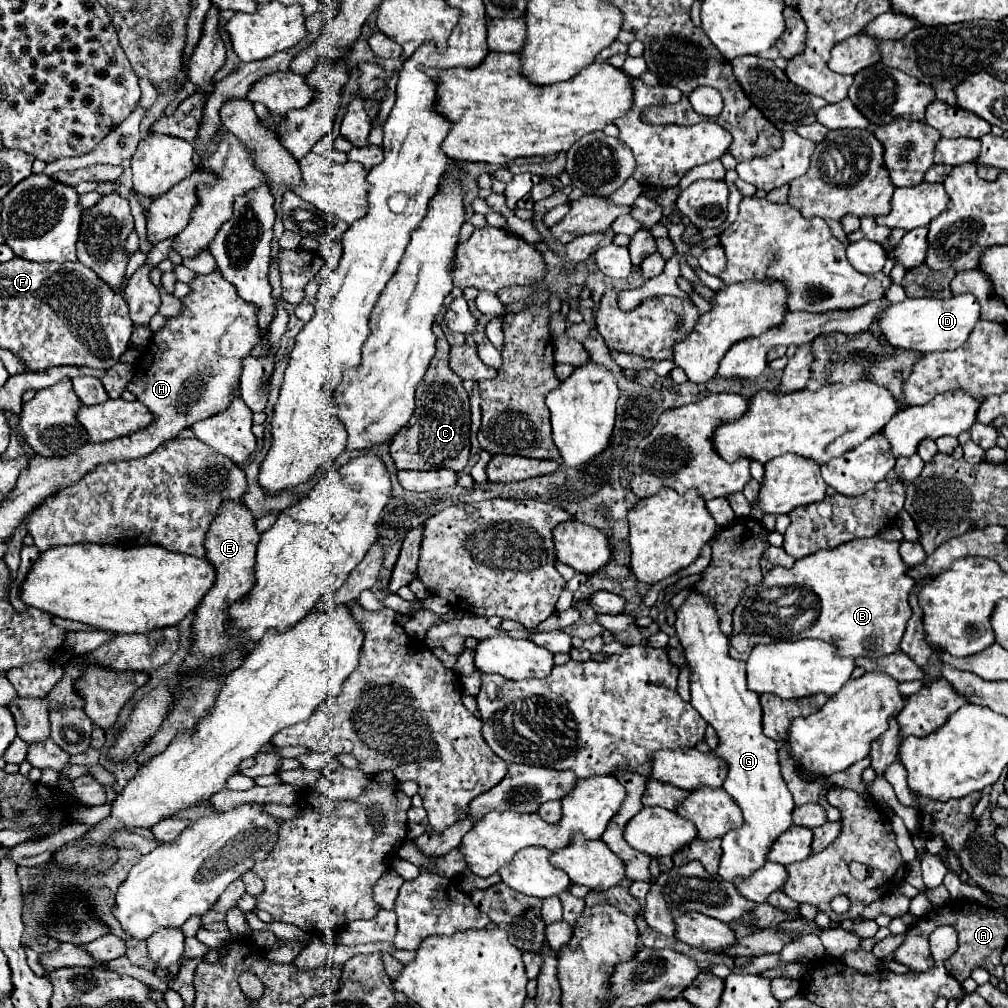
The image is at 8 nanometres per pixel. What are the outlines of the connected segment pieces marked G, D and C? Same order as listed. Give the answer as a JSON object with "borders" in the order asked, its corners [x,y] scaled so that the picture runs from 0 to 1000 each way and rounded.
{"borders":[[[[685,585],[679,599],[671,605],[669,621],[685,663],[685,696],[712,728],[714,736],[708,742],[708,750],[718,752],[722,758],[716,782],[730,794],[738,810],[734,821],[716,829],[712,869],[720,873],[728,873],[730,869],[740,871],[760,857],[760,847],[766,835],[786,819],[788,794],[774,768],[774,740],[756,728],[756,702],[752,688],[744,687],[740,681],[740,659],[722,649],[722,631],[714,625],[708,597],[702,591]]],[[[964,292],[944,294],[940,298],[933,296],[899,296],[897,300],[883,302],[871,313],[871,325],[877,337],[895,347],[927,349],[927,347],[946,347],[958,339],[960,331],[972,317],[972,302]]],[[[437,321],[429,323],[429,329],[433,329],[433,353],[429,355],[429,361],[425,369],[421,371],[421,377],[413,385],[413,407],[405,423],[401,423],[387,438],[387,452],[395,466],[460,466],[464,458],[466,448],[466,401],[464,391],[458,385],[458,375],[452,373],[444,365],[444,349],[446,341],[440,335],[440,329]]]]}

